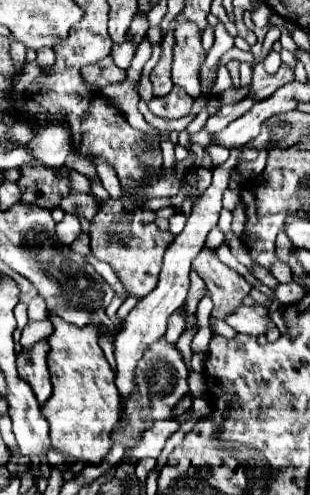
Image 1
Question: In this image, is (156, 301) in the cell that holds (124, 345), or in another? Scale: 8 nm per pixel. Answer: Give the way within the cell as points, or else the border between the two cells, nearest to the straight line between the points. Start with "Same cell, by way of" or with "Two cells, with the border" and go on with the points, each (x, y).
Same cell, by way of (128, 340)

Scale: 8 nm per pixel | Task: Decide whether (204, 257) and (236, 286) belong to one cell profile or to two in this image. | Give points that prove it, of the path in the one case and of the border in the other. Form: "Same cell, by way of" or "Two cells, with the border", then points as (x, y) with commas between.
Same cell, by way of (209, 272)

